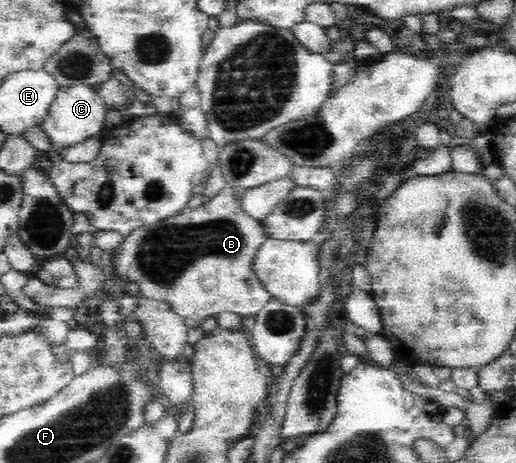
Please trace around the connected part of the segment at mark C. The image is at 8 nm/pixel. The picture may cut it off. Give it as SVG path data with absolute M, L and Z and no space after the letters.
M92 85L61 86L56 100L50 105L49 113L42 121L43 132L58 150L62 147L84 142L83 140L87 140L89 136L104 132L106 107L105 101L98 92L95 92Z

